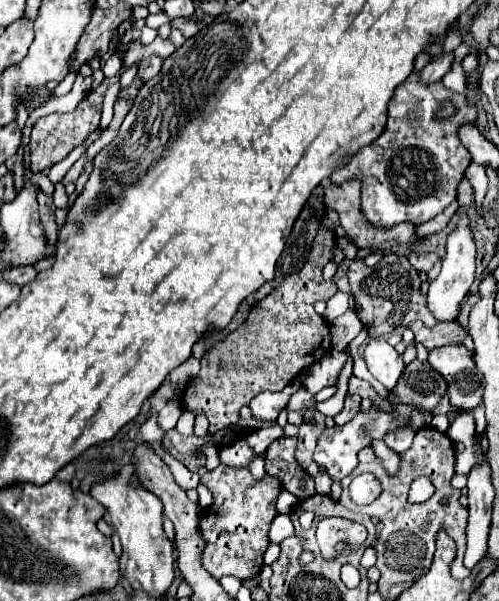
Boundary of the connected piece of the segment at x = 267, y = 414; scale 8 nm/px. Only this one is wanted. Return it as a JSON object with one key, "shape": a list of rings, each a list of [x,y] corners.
{"shape":[[[295,380],[291,382],[289,386],[285,386],[283,390],[279,392],[263,392],[263,394],[257,394],[253,400],[251,400],[251,416],[257,418],[257,420],[265,420],[265,422],[275,422],[279,412],[287,406],[289,398],[299,390],[301,382]]]}

